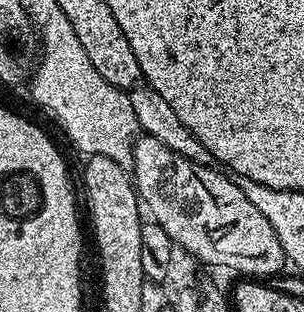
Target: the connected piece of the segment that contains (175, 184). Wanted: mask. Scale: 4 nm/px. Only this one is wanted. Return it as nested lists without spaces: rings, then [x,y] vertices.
[[[145,135],[135,141],[130,171],[142,207],[151,211],[150,219],[165,230],[175,246],[183,247],[201,263],[232,268],[243,278],[271,278],[267,276],[277,275],[288,263],[265,214],[245,198],[226,171],[181,158],[169,146],[161,146],[157,138]]]

